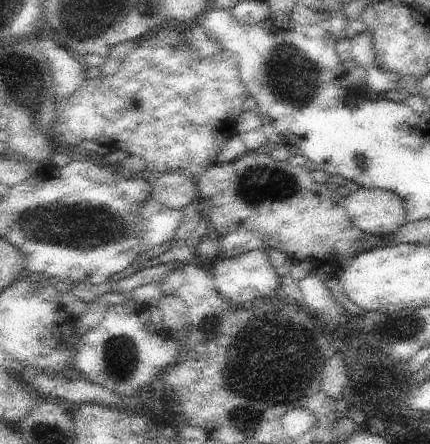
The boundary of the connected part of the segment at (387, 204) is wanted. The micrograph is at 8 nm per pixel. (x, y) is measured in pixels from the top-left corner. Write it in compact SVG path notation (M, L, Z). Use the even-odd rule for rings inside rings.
M360 187L345 203L352 224L364 233L389 237L407 223L403 200L388 189Z

